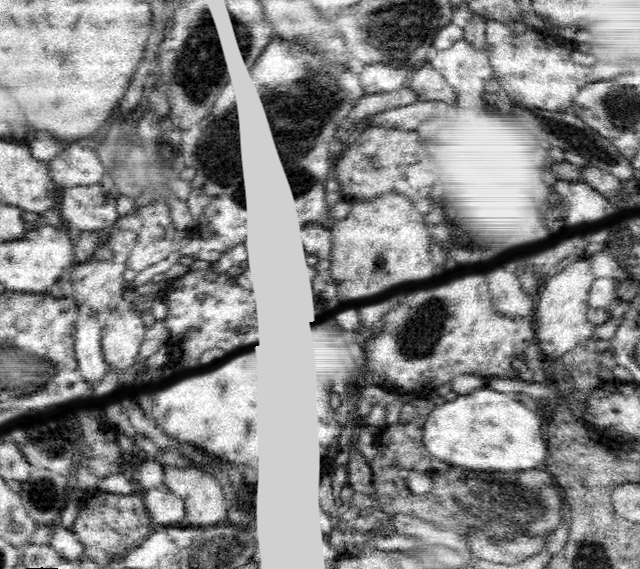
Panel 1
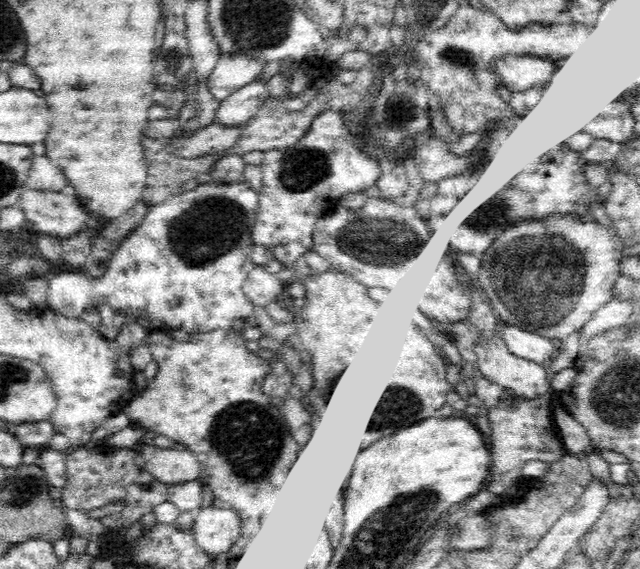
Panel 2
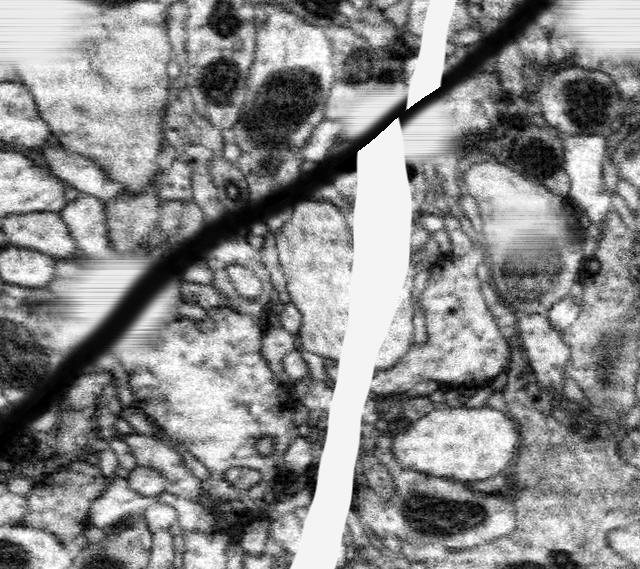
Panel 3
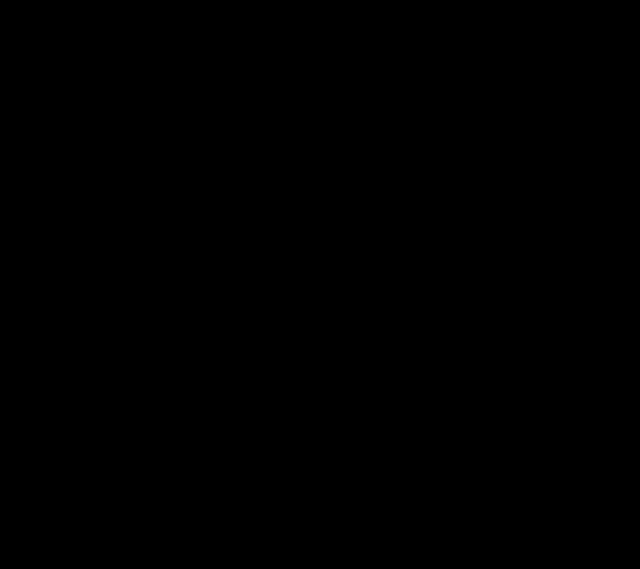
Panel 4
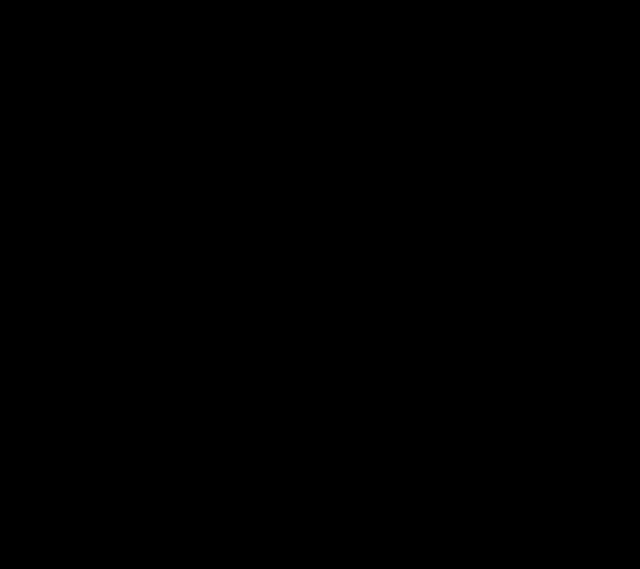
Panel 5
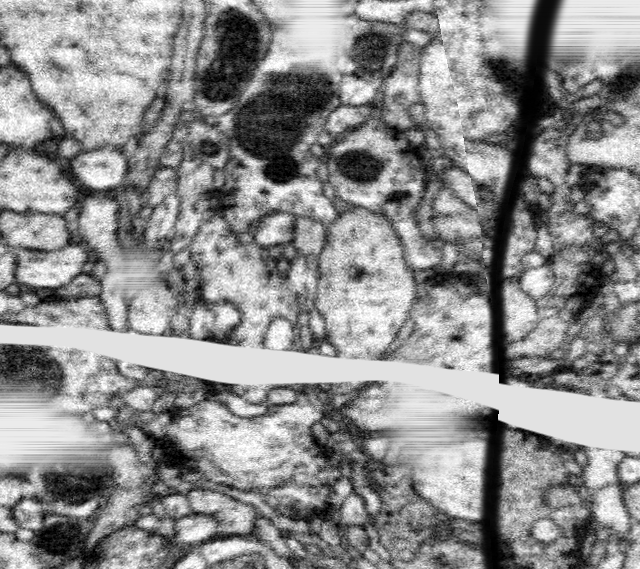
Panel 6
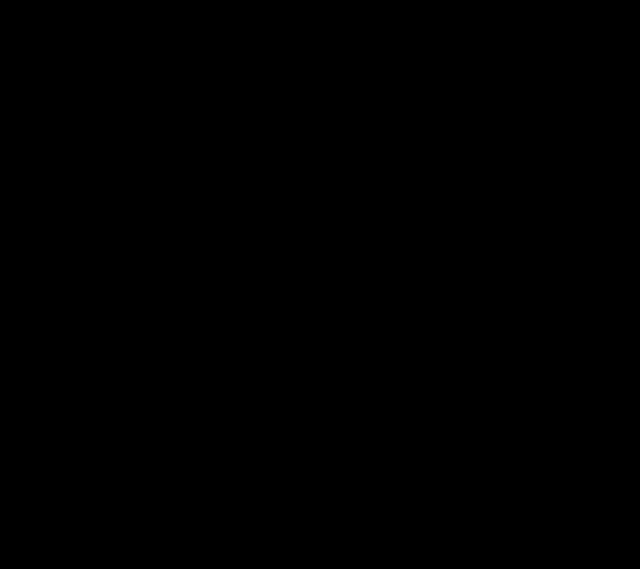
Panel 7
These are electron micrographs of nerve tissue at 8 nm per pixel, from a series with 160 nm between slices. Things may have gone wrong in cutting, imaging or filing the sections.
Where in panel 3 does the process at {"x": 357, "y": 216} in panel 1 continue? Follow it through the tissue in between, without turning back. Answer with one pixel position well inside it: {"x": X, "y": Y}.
{"x": 321, "y": 264}

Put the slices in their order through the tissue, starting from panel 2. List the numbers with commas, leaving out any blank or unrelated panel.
2, 3, 6, 1

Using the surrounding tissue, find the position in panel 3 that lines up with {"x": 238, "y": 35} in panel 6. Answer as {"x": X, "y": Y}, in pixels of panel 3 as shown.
{"x": 227, "y": 38}

